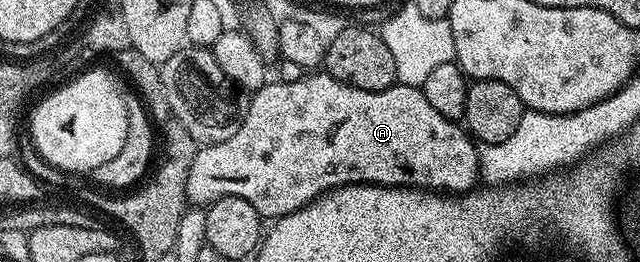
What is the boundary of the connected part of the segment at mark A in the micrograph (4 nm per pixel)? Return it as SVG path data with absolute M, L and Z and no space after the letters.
M324 70L310 71L299 82L266 82L265 85L257 92L252 93L249 109L244 109L240 117L235 134L227 138L227 142L219 142L202 147L198 151L195 162L191 164L191 174L187 174L187 190L185 199L190 205L201 204L208 206L213 201L223 198L224 196L234 196L243 198L255 206L255 210L262 218L280 218L291 214L295 210L304 208L312 200L319 199L320 196L327 192L333 191L334 188L344 188L347 184L379 184L382 188L420 188L422 190L432 190L438 194L464 194L472 192L479 184L479 165L477 162L478 145L472 136L458 121L448 120L427 102L427 98L421 92L420 88L412 88L406 84L395 83L387 90L372 92L371 90L359 90L355 86L347 86Z

